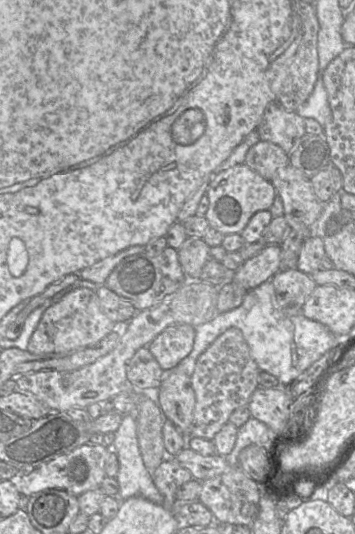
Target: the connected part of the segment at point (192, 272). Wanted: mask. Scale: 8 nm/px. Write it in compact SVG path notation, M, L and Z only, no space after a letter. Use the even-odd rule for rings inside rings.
M187 237L177 250L179 262L188 280L199 280L204 265L210 259L210 248L202 238Z

